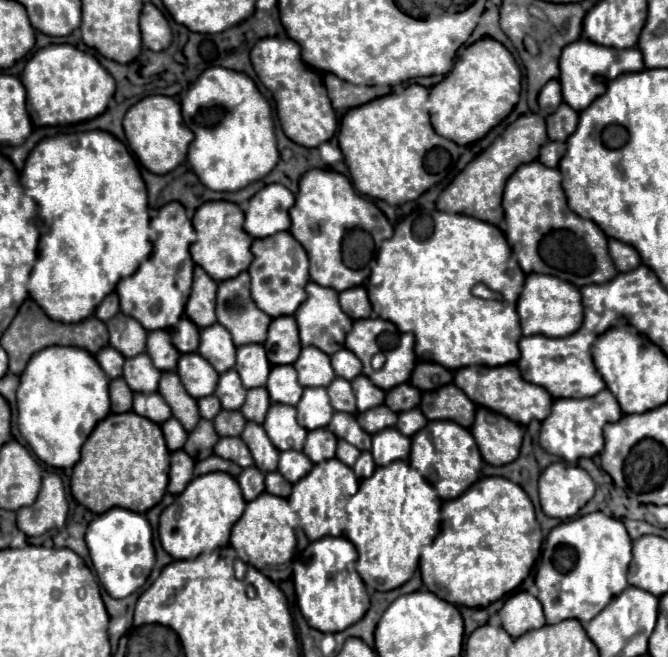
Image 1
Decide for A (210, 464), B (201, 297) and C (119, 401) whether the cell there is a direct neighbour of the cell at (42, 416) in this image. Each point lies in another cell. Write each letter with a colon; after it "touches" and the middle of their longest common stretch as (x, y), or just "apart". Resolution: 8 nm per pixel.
A: apart
B: apart
C: touches (109, 396)

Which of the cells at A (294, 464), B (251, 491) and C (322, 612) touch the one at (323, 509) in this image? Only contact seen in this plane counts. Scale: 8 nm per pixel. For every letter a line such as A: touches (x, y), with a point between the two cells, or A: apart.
A: touches (304, 475)
B: apart
C: touches (324, 537)

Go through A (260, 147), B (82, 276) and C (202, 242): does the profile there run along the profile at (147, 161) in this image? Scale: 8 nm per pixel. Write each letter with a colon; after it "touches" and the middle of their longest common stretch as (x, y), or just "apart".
A: touches (182, 114)
B: touches (133, 155)
C: apart

